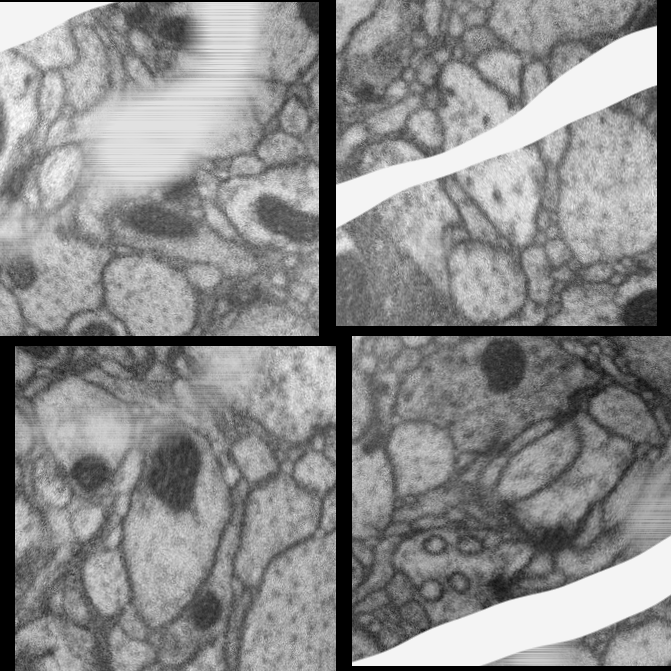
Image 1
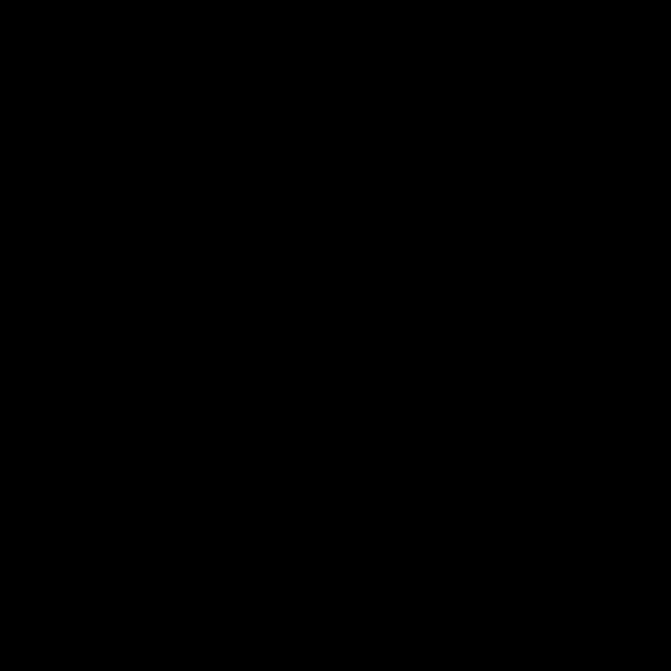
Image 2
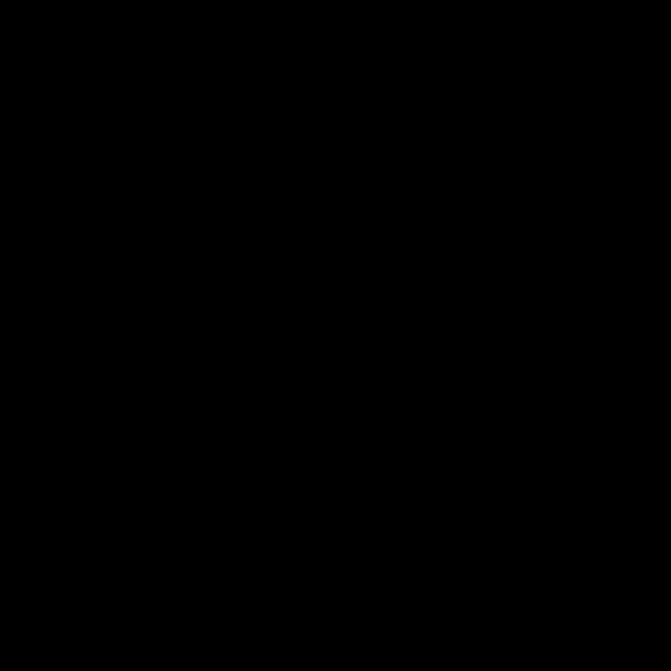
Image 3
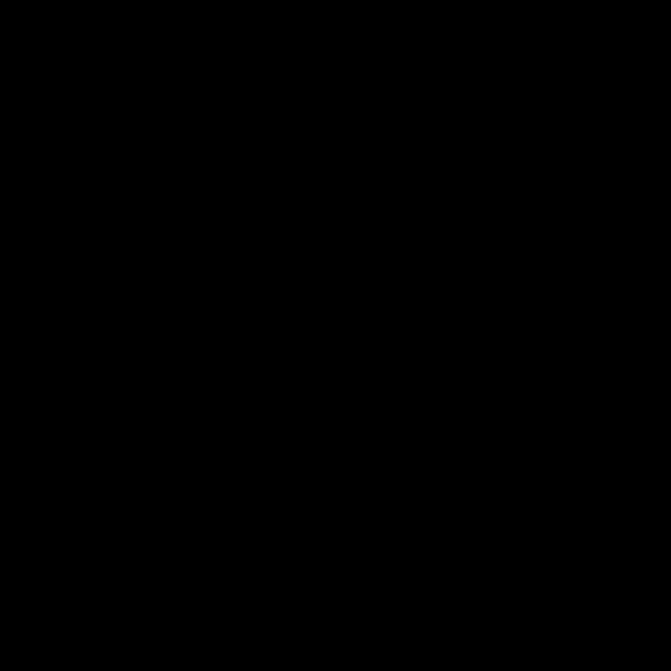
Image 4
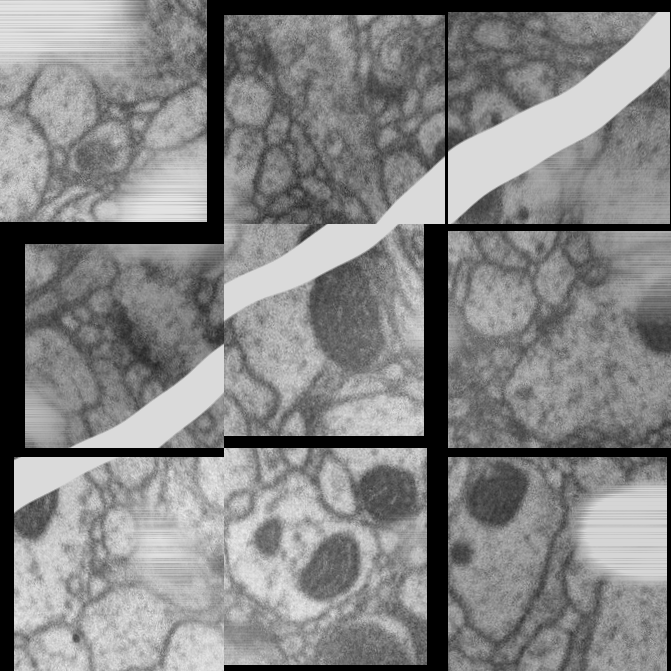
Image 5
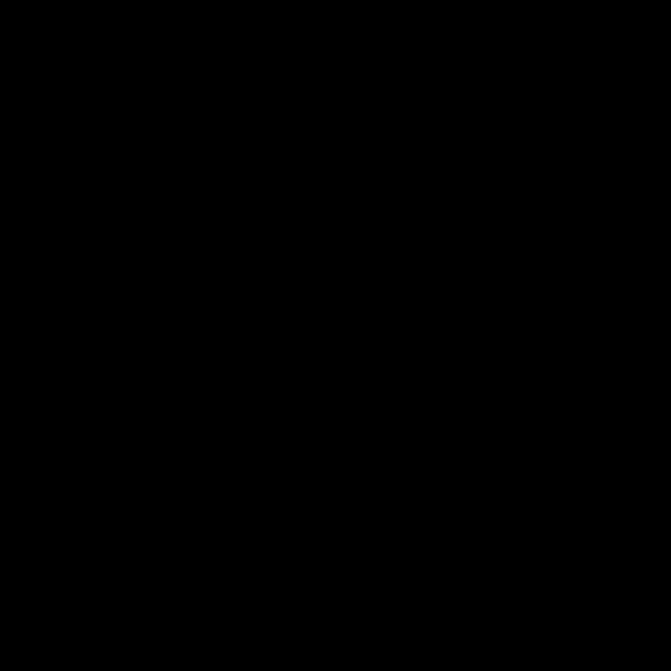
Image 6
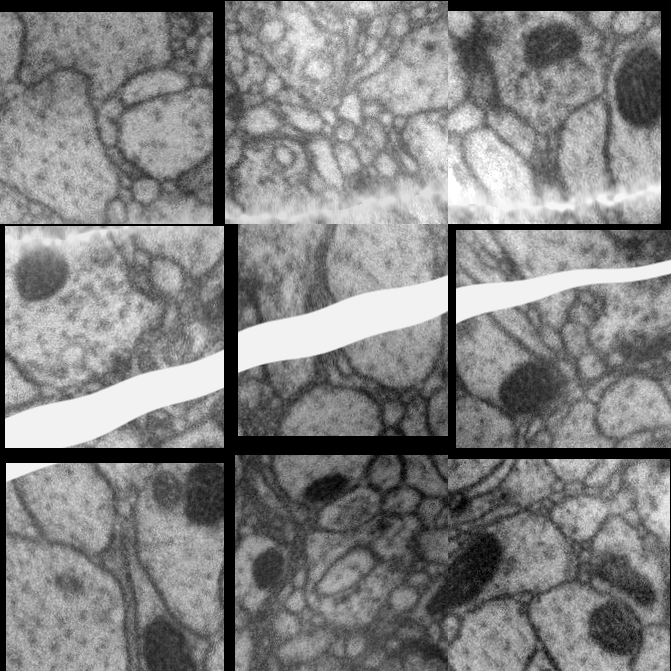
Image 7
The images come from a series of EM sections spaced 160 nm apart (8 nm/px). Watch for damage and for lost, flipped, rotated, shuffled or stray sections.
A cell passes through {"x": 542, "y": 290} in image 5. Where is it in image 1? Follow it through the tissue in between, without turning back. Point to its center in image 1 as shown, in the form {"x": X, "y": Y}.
{"x": 535, "y": 264}

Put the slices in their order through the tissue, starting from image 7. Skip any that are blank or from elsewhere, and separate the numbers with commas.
7, 1, 5

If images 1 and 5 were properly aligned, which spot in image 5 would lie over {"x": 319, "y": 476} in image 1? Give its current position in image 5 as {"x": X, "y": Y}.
{"x": 656, "y": 473}

